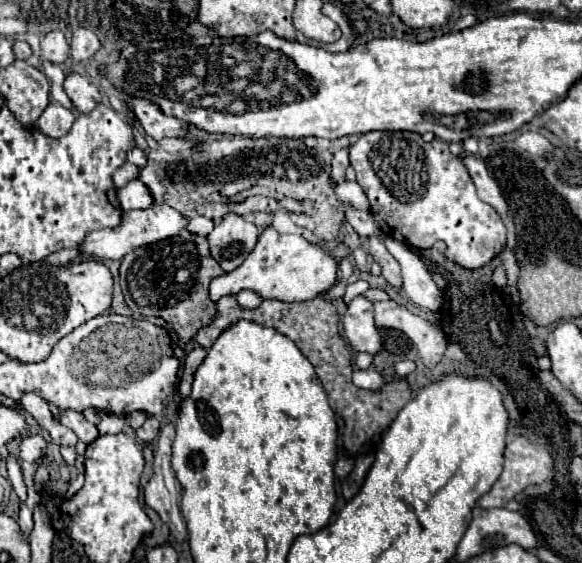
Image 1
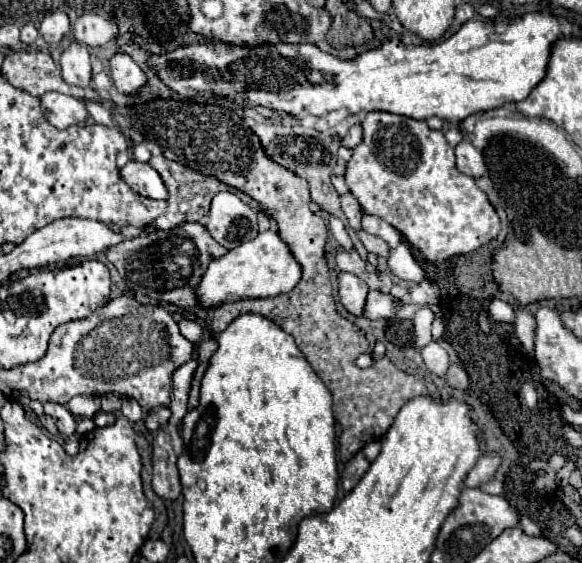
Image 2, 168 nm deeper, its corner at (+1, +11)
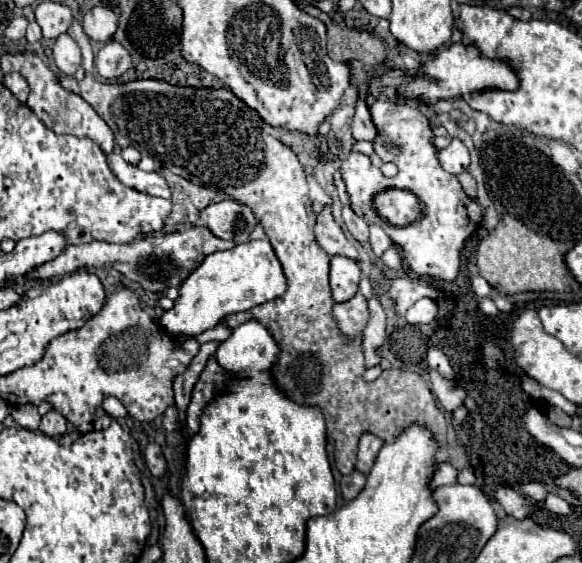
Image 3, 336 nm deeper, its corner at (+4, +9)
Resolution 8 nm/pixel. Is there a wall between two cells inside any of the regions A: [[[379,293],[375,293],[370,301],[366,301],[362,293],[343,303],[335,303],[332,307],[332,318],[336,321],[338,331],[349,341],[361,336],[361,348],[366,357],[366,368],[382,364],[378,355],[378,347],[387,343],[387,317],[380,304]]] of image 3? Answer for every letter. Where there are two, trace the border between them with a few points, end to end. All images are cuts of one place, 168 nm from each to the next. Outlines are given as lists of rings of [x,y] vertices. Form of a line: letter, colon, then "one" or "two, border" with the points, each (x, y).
A: two, border (368, 302), (368, 320), (361, 335)

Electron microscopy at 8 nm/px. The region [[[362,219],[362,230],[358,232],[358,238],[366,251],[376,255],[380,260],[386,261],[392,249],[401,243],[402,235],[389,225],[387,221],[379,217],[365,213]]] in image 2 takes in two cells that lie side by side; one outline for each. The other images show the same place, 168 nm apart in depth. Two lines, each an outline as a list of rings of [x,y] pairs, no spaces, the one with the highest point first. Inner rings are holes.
[[[365,213],[362,219],[362,230],[371,235],[375,235],[388,243],[389,247],[395,249],[401,243],[402,235],[389,225],[387,221],[381,220],[379,217]]]
[[[363,230],[358,232],[358,238],[361,243],[363,243],[365,249],[367,249],[366,251],[375,254],[378,259],[386,261],[386,259],[389,258],[392,250],[383,239],[366,233],[366,231]]]

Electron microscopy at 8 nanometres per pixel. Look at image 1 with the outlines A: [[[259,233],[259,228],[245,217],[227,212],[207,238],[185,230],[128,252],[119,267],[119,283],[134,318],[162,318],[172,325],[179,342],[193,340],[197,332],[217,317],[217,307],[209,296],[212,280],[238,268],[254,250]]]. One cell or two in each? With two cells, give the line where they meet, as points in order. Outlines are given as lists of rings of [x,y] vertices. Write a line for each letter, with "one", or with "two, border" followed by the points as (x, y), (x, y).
A: two, border (207, 238), (209, 252), (223, 269), (224, 273)

